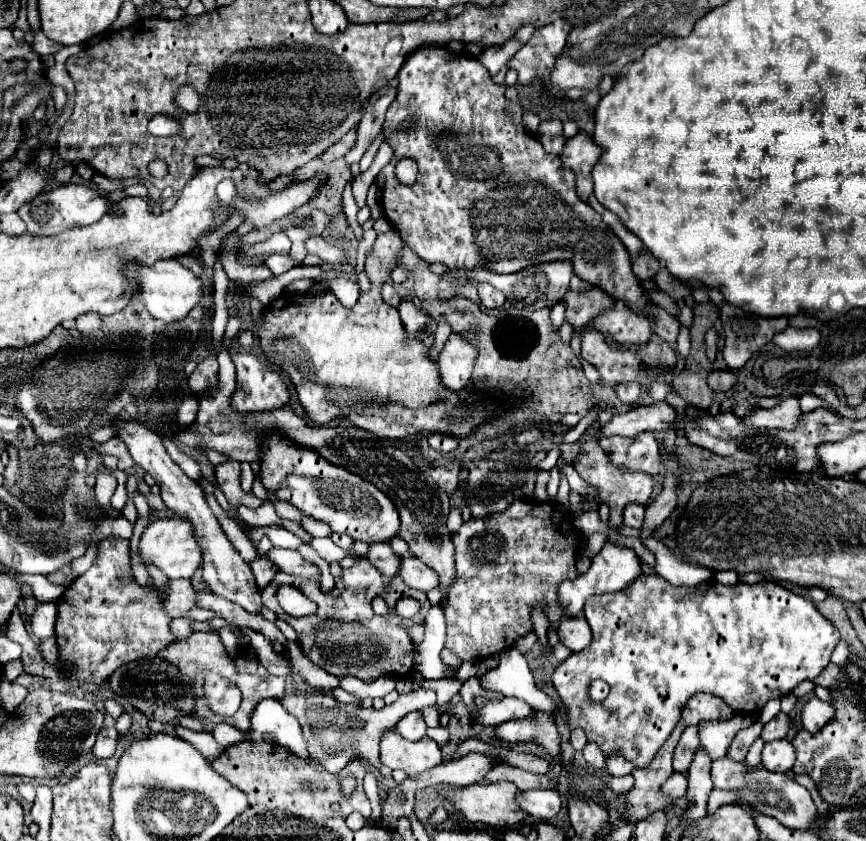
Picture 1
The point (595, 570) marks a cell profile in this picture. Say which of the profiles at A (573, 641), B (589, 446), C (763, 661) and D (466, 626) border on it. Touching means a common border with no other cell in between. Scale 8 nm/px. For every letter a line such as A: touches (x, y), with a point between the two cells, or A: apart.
A: touches (572, 617)
B: touches (620, 545)
C: touches (608, 592)
D: touches (557, 597)

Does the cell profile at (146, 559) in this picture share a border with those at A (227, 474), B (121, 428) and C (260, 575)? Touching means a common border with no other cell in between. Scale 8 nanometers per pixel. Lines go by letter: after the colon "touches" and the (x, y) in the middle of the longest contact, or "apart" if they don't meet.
A: apart
B: touches (194, 534)
C: apart

